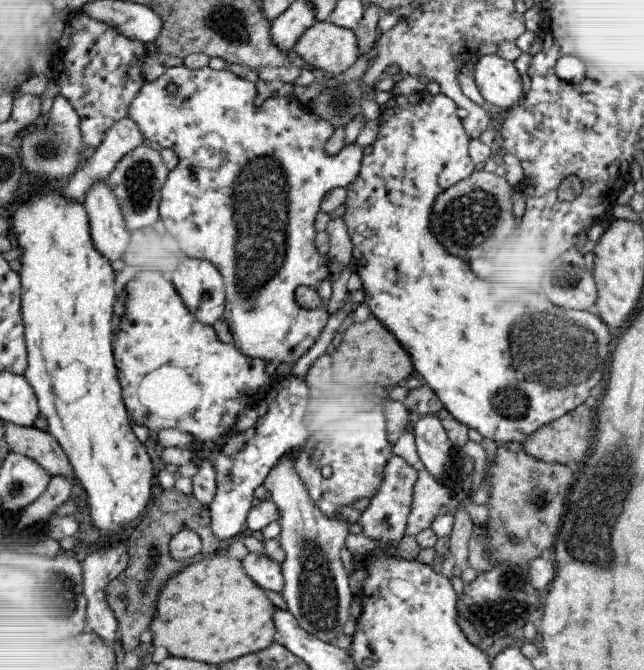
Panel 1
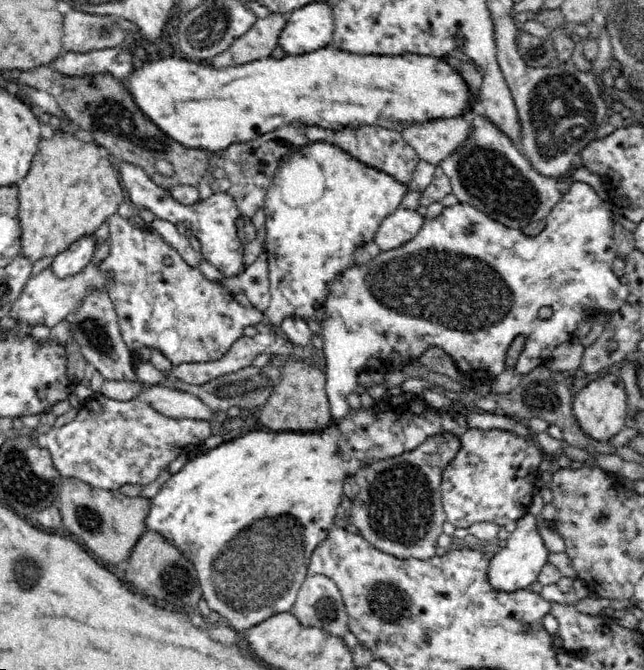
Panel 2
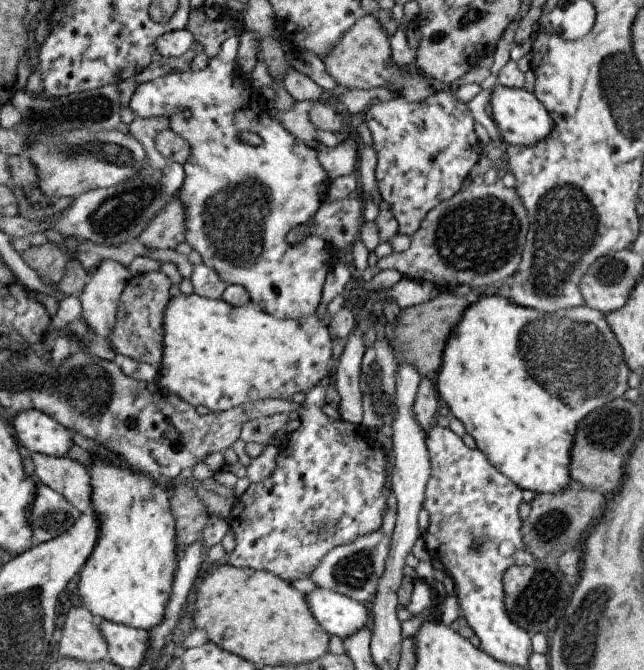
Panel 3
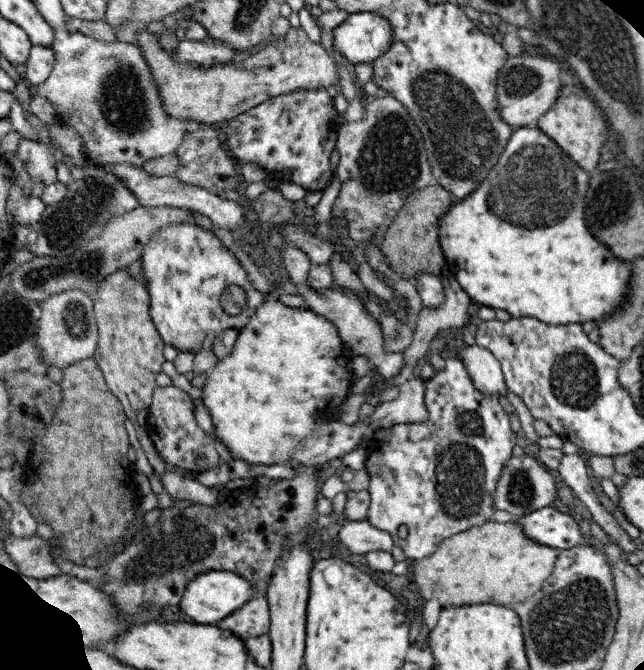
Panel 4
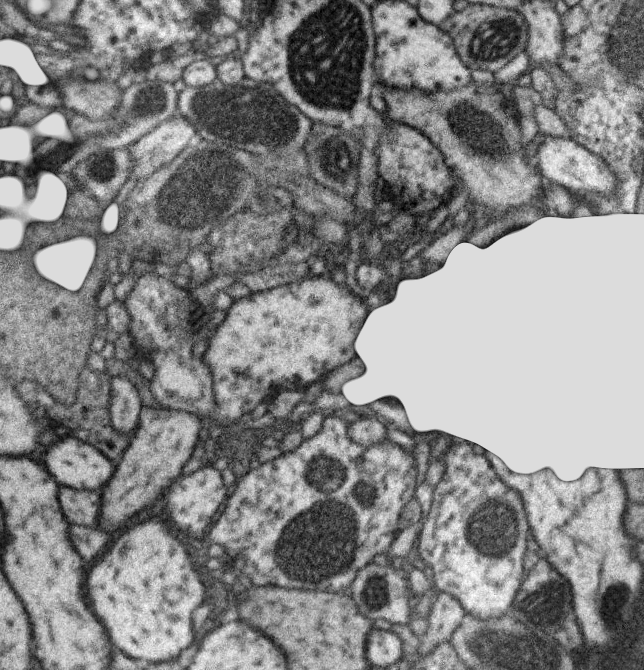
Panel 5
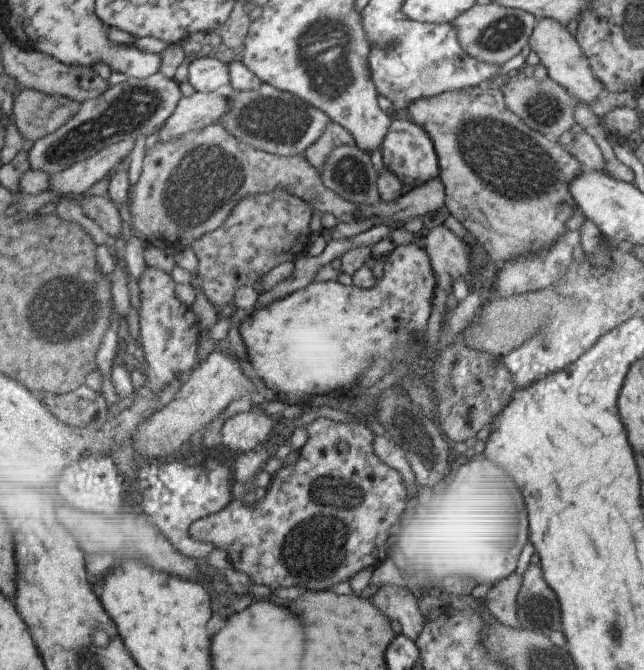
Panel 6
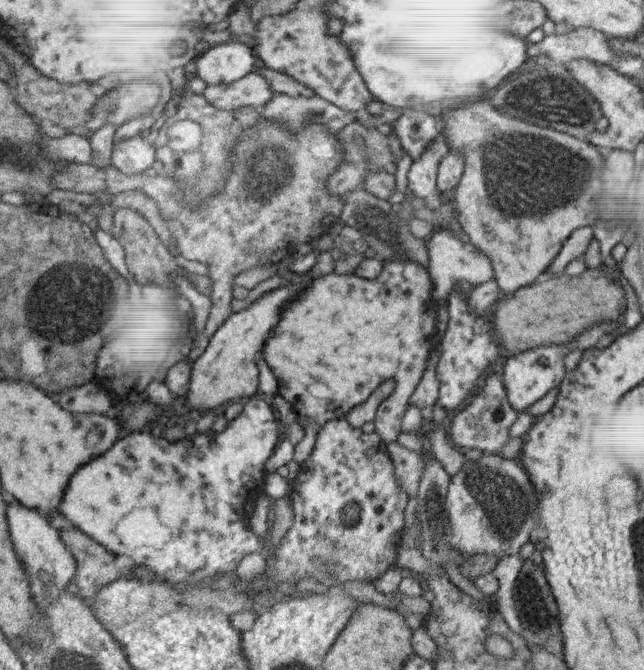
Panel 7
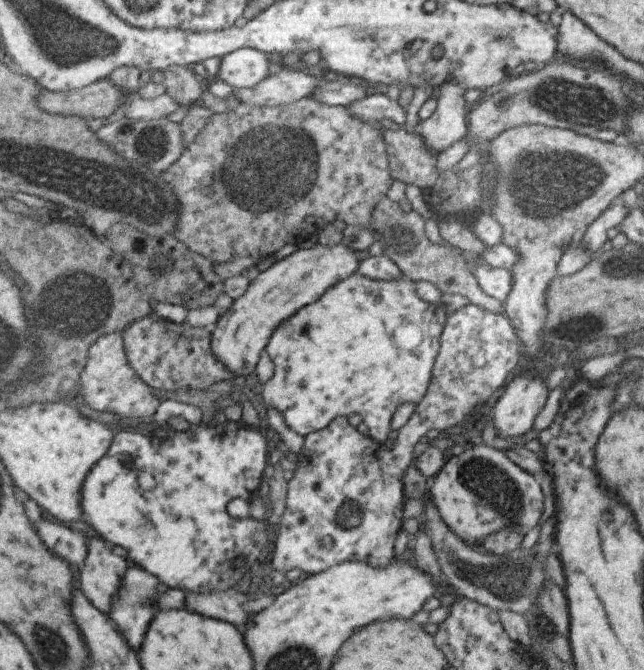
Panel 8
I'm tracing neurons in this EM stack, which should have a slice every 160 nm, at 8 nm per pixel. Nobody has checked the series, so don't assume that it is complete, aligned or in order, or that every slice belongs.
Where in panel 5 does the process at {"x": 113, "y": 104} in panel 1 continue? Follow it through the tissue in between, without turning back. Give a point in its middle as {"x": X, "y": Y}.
{"x": 126, "y": 12}

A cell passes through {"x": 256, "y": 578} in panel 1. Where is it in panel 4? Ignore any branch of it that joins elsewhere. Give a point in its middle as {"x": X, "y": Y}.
{"x": 549, "y": 527}

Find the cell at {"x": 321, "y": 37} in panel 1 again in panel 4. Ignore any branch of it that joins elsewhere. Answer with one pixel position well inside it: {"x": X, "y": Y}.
{"x": 212, "y": 96}

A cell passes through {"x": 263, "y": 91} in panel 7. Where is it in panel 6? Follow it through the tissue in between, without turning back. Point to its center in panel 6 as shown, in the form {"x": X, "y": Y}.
{"x": 192, "y": 114}

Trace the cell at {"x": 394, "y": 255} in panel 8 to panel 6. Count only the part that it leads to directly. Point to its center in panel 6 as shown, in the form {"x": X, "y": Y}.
{"x": 187, "y": 187}

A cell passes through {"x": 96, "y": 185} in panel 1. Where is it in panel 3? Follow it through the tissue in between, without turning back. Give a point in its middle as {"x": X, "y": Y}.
{"x": 98, "y": 302}

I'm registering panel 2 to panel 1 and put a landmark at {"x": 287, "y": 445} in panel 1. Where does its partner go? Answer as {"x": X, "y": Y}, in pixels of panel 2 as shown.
{"x": 221, "y": 278}

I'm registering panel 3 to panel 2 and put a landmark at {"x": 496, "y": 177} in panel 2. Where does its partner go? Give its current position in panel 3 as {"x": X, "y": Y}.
{"x": 131, "y": 197}

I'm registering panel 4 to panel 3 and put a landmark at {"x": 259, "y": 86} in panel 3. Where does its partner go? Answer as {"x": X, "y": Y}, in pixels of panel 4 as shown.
{"x": 101, "y": 178}

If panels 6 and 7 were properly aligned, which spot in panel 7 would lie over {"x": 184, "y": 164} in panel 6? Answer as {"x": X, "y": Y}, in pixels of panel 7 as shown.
{"x": 184, "y": 161}

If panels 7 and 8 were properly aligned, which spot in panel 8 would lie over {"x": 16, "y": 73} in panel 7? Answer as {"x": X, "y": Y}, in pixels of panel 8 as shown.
{"x": 17, "y": 73}

